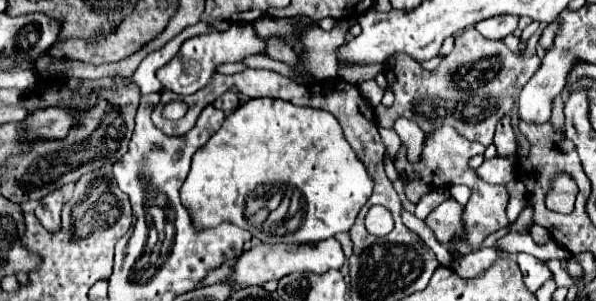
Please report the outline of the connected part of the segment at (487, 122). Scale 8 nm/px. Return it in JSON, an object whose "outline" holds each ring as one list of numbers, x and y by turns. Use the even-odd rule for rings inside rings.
{"outline":[[467,28,455,38,455,48,449,56,441,60,435,70,423,70,419,62,405,54,395,56,395,84,393,84,393,58,385,62,385,76,395,92,393,106,377,106,375,120,379,128,393,128,397,118,413,120,425,136,441,124,449,124,461,132,467,140,481,144,493,142,493,132,497,120,511,110,515,98,515,88,521,88,533,72,541,66,541,58,533,56,525,62,517,54,507,50,503,40,491,40,481,36,475,28]]}

